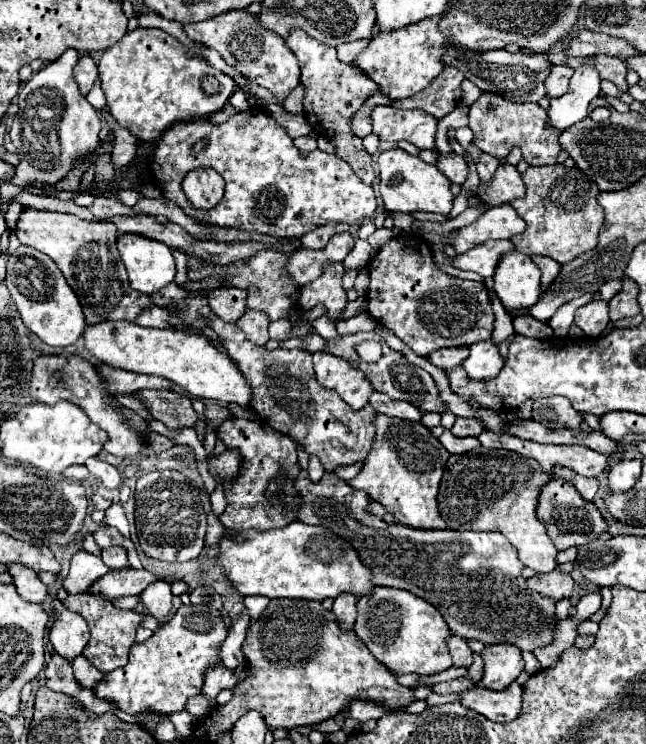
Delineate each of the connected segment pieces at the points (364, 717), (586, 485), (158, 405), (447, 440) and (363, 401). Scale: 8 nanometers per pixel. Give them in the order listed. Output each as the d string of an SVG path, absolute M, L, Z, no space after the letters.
M352 702L348 714L358 720L358 722L368 722L368 720L378 720L386 714L386 710L380 710L380 706L370 704L370 702Z
M552 468L552 474L564 478L564 480L570 482L570 484L574 484L576 490L580 492L580 496L582 496L584 500L592 500L594 494L596 494L596 490L598 490L598 480L596 480L596 478L580 476L580 474L572 472L570 468Z
M142 390L142 398L168 428L194 426L198 421L196 410L192 408L192 398L184 394L172 390Z
M444 430L444 434L440 436L440 442L446 446L446 450L450 454L462 454L462 452L470 452L474 448L480 446L478 438L458 438L454 436L450 430Z
M314 352L312 358L316 378L324 388L338 392L342 400L354 410L360 410L368 404L368 398L374 390L372 384L368 384L364 372L352 368L346 360L328 356L328 352Z

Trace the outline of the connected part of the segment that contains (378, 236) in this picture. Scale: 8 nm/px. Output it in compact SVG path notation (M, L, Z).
M382 227L377 229L369 238L368 241L373 249L379 250L386 242L394 237L392 229Z

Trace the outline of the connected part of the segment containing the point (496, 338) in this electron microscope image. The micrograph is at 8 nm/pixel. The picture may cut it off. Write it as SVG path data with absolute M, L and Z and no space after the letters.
M490 292L490 300L494 304L494 314L496 314L496 328L494 328L494 334L492 334L492 342L496 346L500 346L508 336L514 334L514 328L512 328L512 318L510 314L502 308L502 302L494 296L494 292Z

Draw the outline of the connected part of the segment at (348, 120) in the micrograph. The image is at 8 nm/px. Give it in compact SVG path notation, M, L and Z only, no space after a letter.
M294 30L286 38L286 44L296 54L300 68L302 68L302 76L300 76L300 82L304 84L302 104L304 104L306 120L310 122L312 130L318 136L332 140L336 144L336 156L346 160L362 182L372 184L374 182L372 156L364 150L362 138L358 138L352 132L352 118L372 94L380 92L380 86L374 84L374 80L370 76L364 76L364 72L360 72L360 68L352 68L352 64L340 62L336 56L336 48L330 48L330 46L310 38L302 30Z

